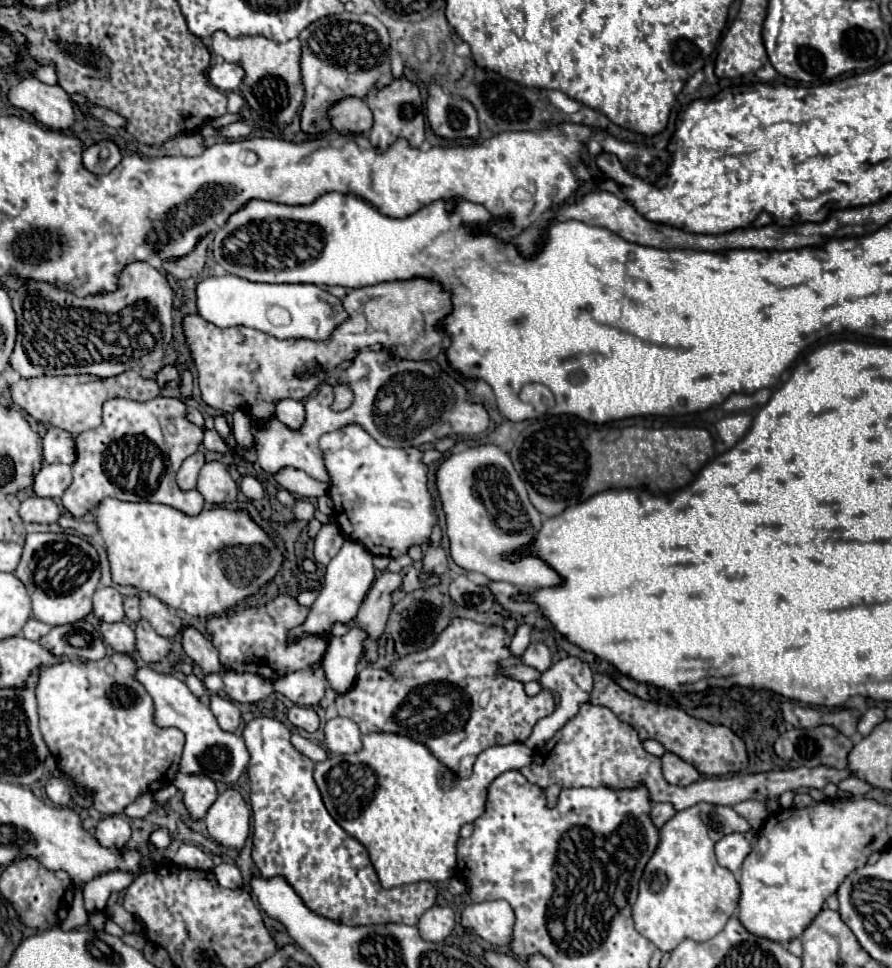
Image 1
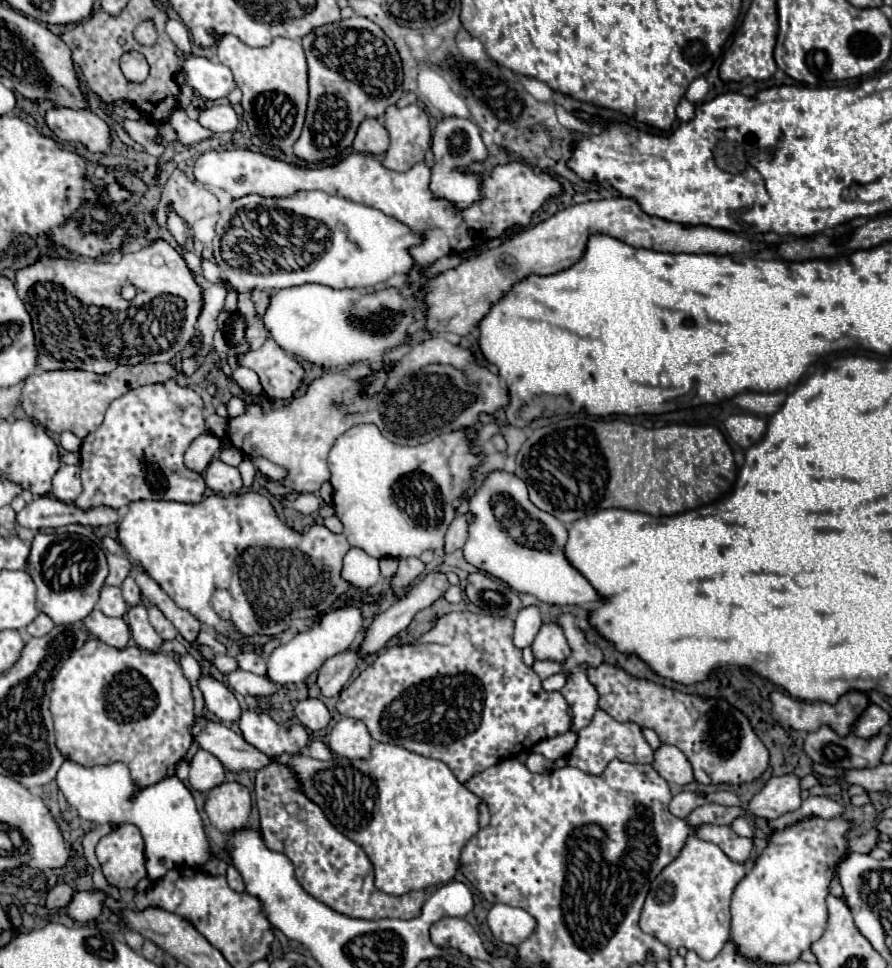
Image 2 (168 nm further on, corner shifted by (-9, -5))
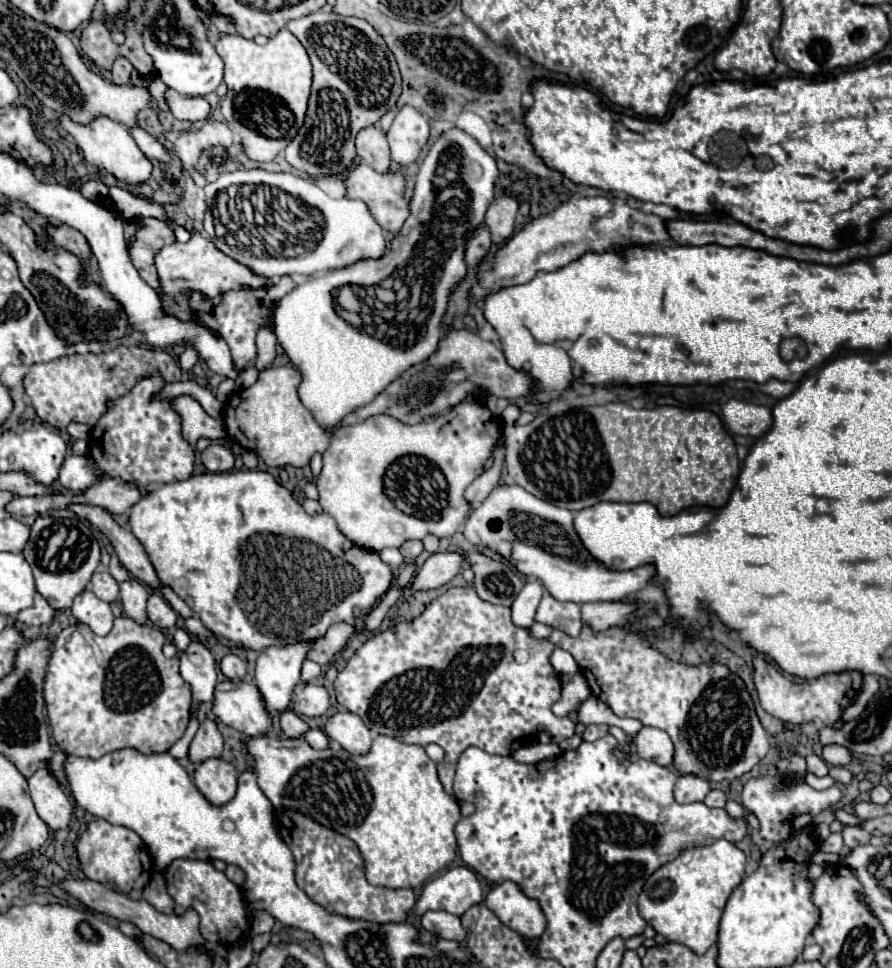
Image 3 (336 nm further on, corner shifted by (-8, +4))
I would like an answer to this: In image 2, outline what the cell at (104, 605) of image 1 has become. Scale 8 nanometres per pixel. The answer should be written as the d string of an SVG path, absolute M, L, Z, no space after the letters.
M104 586L100 592L100 602L98 608L106 614L106 616L114 616L120 618L128 612L128 606L124 602L122 590L120 588L112 588L112 586Z

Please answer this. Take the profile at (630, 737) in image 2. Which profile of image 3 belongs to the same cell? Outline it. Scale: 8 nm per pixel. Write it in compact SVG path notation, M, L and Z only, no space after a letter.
M587 725L587 729L585 729L585 733L583 733L583 739L587 739L587 741L591 741L591 739L599 739L599 737L603 737L603 735L607 735L607 725Z

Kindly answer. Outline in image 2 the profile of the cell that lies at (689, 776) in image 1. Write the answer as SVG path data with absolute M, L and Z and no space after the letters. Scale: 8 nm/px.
M662 744L660 750L654 752L652 766L674 788L682 788L694 782L692 764L688 762L688 758L678 748L672 748L668 744Z

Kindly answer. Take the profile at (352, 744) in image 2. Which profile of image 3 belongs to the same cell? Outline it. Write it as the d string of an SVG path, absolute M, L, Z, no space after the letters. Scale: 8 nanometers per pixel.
M335 713L325 725L325 733L353 755L365 755L371 749L371 731L355 713Z

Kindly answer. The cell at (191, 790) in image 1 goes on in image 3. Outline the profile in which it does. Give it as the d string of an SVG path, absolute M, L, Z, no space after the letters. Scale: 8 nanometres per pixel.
M205 719L193 741L191 741L191 747L189 747L189 757L191 761L197 765L201 763L203 759L209 759L209 757L219 757L223 751L223 737L217 729L217 723L213 719Z

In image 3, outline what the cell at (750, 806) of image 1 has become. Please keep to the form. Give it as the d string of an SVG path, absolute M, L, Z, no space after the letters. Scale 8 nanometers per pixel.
M679 775L677 785L675 785L675 799L677 803L693 803L693 801L703 801L705 795L709 793L711 785L709 781L697 777L697 775Z

